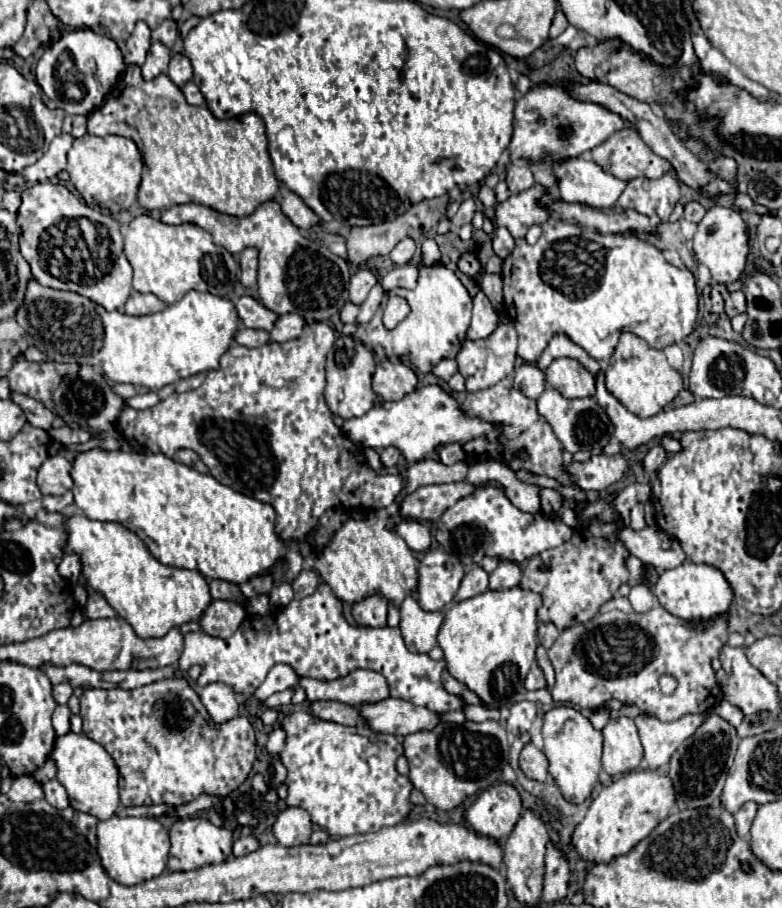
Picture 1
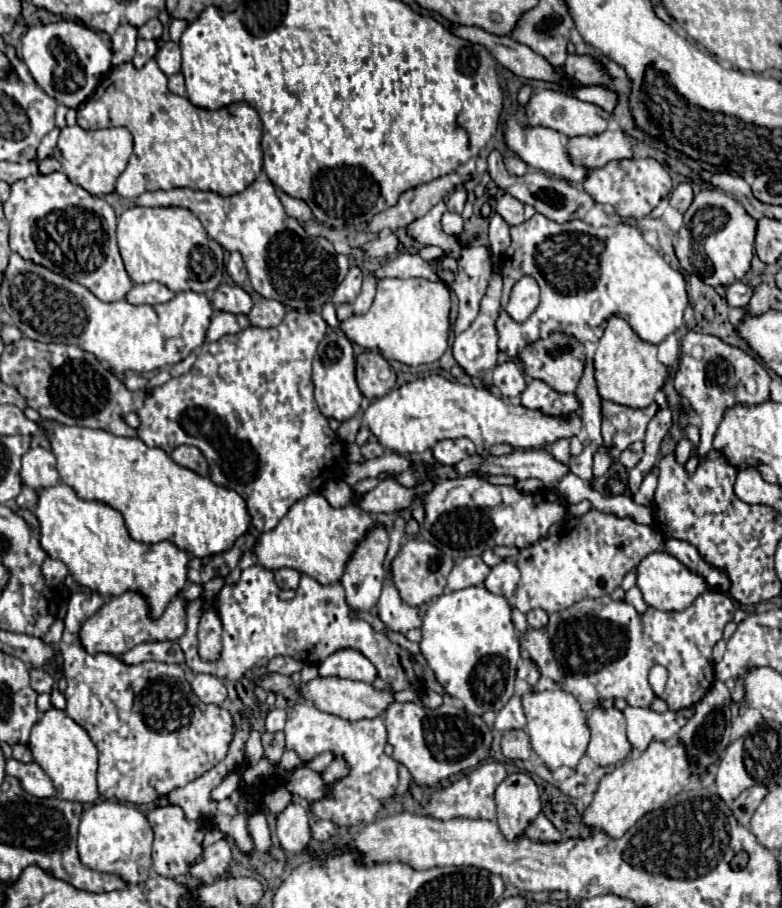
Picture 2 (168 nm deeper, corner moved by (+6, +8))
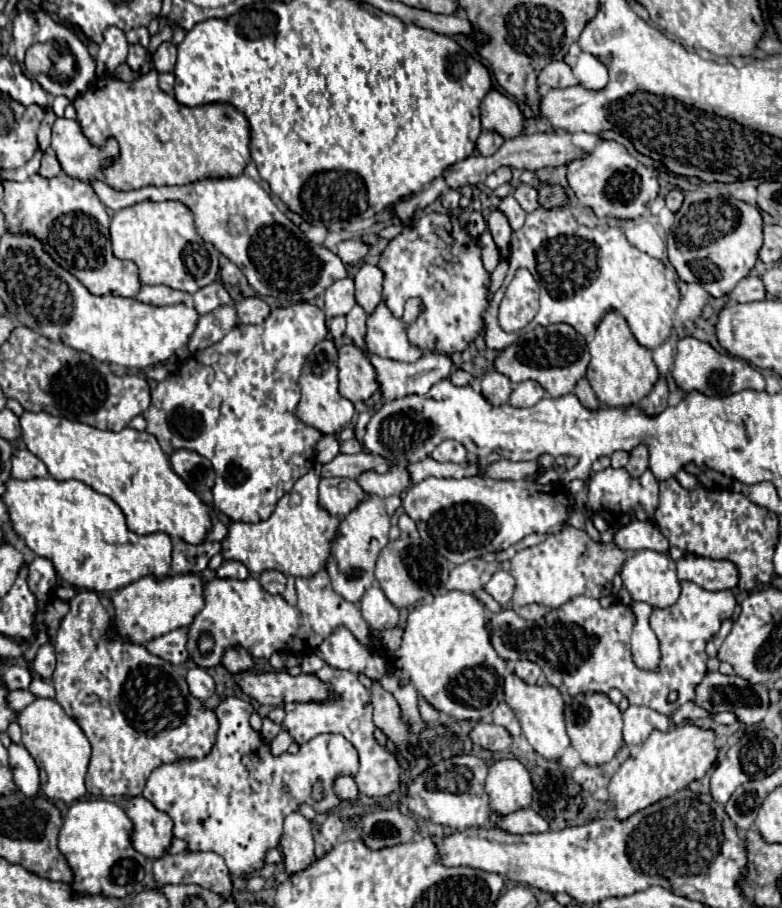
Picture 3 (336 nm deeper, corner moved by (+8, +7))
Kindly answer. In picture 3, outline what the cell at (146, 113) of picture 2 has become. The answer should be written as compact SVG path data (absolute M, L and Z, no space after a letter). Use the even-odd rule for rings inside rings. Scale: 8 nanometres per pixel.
M151 68L147 74L139 74L131 82L119 78L97 78L87 92L73 100L77 110L77 122L83 134L93 144L103 144L109 136L115 136L121 146L121 158L103 170L105 182L115 190L137 190L143 186L173 186L193 184L203 178L235 178L243 174L251 162L251 128L237 108L231 104L205 104L205 106L183 106L173 96L165 94L157 82L157 70Z

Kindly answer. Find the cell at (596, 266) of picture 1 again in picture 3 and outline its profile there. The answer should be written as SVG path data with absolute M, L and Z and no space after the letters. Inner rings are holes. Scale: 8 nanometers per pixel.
M580 205L571 207L571 211L572 214L569 208L537 208L535 212L527 214L523 228L511 234L507 278L483 314L483 338L487 348L501 352L511 346L515 338L519 338L519 332L503 332L498 322L500 303L519 268L527 268L541 286L541 308L525 330L533 330L537 324L549 326L565 322L581 336L591 338L599 320L607 312L615 310L627 320L633 336L641 346L649 350L657 348L669 338L673 330L681 298L677 282L665 276L663 262L637 250L619 228L606 227L605 218L598 218L591 209Z

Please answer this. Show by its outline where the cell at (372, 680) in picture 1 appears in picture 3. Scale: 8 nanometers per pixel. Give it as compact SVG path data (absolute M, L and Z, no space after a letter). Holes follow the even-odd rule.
M337 628L321 646L321 660L337 670L351 670L353 674L365 674L371 680L381 680L387 674L387 664L381 656L373 656L347 628Z

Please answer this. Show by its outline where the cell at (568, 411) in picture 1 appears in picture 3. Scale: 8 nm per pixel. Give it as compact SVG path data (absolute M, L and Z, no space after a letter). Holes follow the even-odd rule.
M521 382L513 388L513 394L509 398L509 404L511 406L517 406L517 408L529 408L533 404L537 404L537 400L541 400L547 392L537 384L537 382Z

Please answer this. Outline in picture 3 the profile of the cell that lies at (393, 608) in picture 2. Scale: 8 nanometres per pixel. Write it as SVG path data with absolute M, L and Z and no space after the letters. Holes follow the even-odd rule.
M373 584L363 596L361 612L367 624L375 630L395 628L399 624L399 610L391 606L391 602L387 602L387 596L383 594L383 590L379 590L377 584Z

